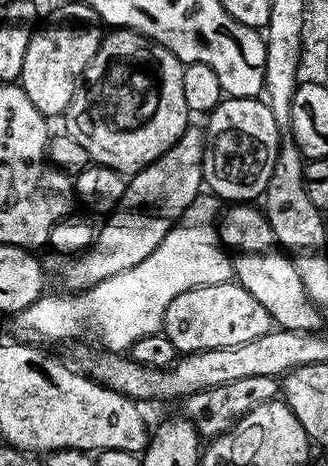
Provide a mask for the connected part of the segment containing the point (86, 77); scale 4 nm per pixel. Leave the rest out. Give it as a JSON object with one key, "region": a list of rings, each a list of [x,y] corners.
{"region":[[[133,29],[103,34],[94,59],[86,67],[74,99],[62,114],[63,132],[86,147],[89,162],[131,175],[158,159],[190,128],[190,114],[182,92],[185,62]]]}

